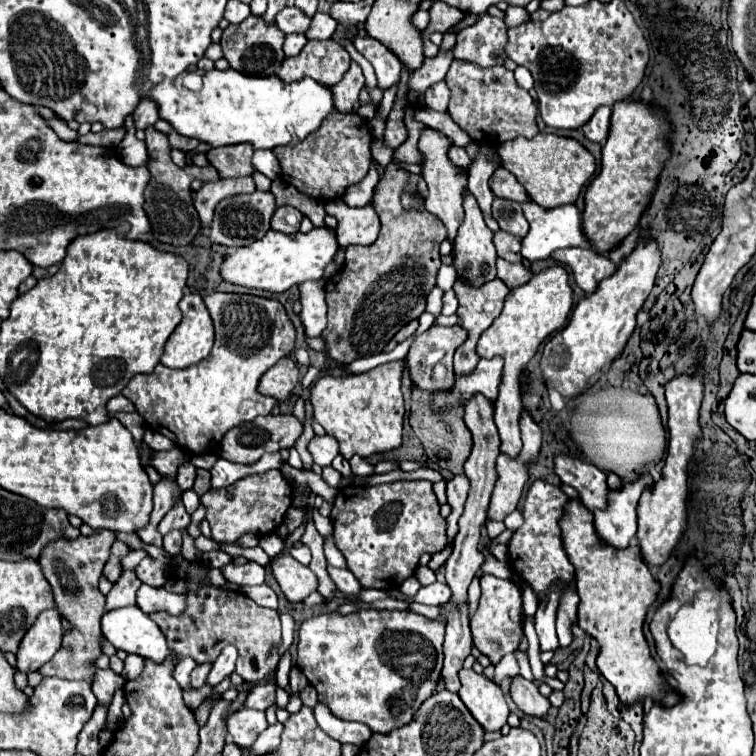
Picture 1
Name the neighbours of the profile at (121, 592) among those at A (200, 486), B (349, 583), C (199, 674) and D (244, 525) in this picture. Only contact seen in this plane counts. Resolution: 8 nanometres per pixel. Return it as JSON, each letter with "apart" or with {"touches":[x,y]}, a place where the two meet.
{"A":"apart","B":"apart","C":"apart","D":"apart"}

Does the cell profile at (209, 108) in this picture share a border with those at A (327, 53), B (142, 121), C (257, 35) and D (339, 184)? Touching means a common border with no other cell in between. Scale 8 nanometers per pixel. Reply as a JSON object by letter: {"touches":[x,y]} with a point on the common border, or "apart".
{"A":{"touches":[302,79]},"B":{"touches":[155,105]},"C":{"touches":[249,74]},"D":{"touches":[307,136]}}

